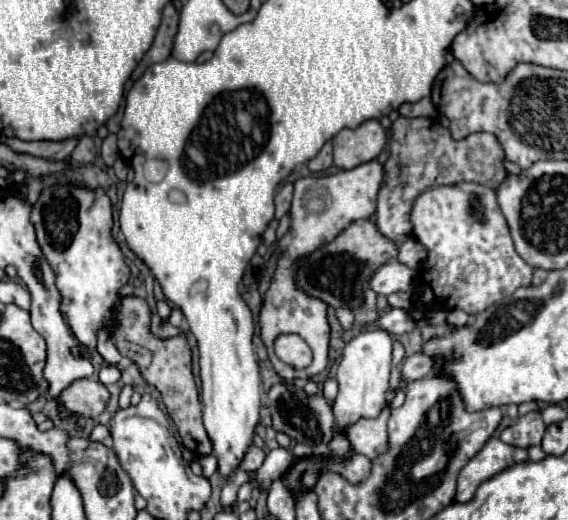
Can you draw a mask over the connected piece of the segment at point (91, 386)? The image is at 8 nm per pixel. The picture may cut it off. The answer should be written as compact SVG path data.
M81 378L71 382L57 398L57 404L63 404L71 414L81 418L97 418L109 400L107 388L95 378Z

